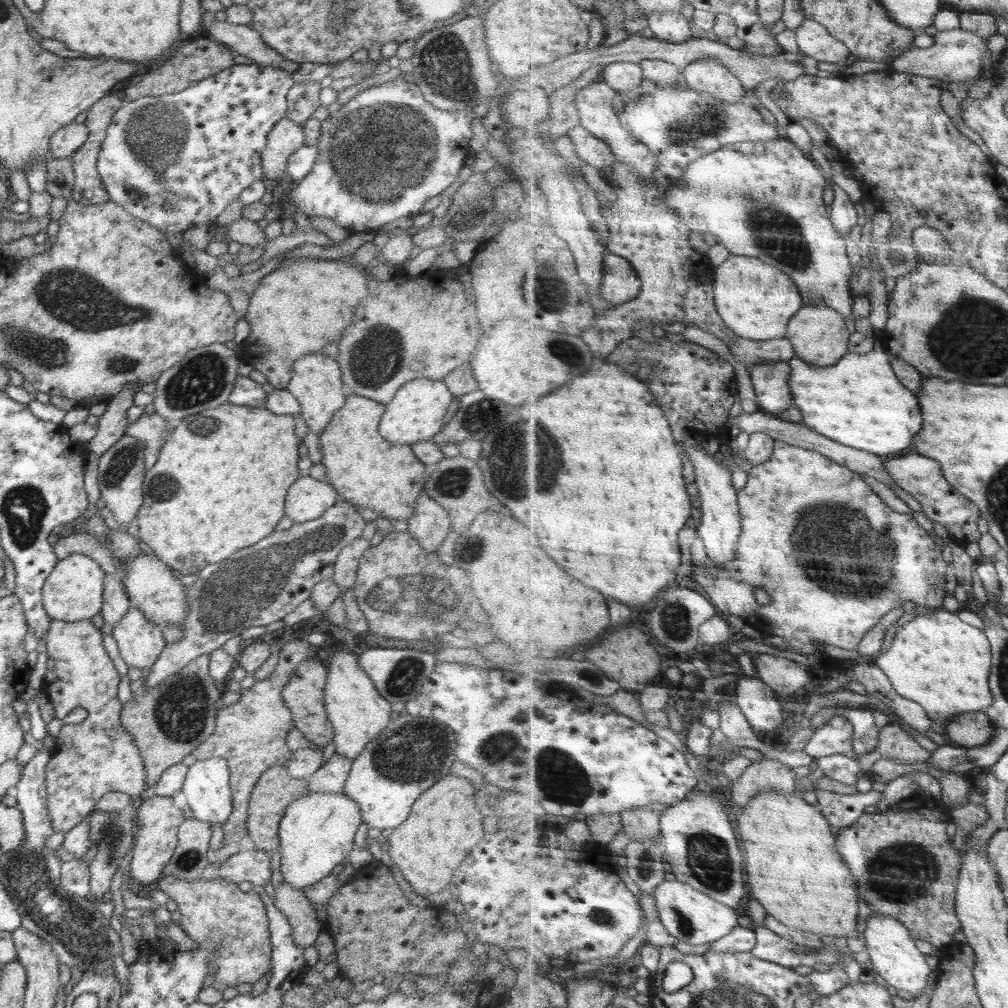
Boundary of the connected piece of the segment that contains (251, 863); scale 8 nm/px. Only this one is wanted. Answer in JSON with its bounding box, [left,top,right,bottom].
[198,849,272,886]

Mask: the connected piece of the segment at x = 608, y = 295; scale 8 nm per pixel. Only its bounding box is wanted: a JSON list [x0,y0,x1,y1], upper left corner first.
[602,252,643,306]

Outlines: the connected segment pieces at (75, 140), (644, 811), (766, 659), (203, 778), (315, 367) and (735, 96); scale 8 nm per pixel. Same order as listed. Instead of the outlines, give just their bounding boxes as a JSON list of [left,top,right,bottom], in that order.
[[50,122,89,159],[621,801,668,841],[756,654,810,696],[182,758,233,826],[286,353,348,435],[683,57,747,103]]

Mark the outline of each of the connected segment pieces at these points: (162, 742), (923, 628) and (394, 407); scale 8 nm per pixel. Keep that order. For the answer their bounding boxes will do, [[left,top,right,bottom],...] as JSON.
[[121,654,222,793],[874,609,996,726],[378,378,454,445]]

